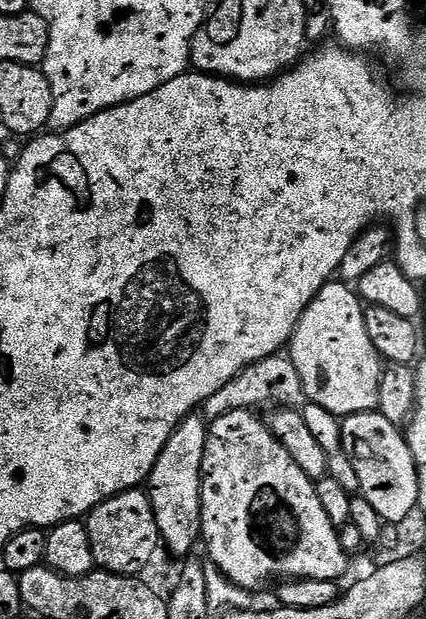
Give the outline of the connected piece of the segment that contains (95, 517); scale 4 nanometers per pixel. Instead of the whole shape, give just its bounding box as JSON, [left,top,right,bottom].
[86,489,161,576]

